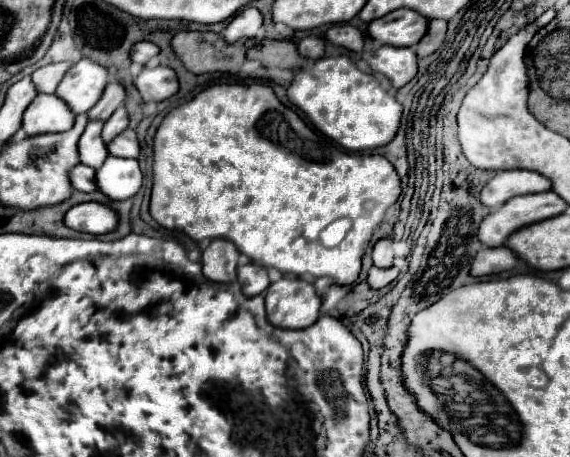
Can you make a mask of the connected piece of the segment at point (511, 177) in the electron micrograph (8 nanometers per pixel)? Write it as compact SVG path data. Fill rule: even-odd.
M504 170L498 172L484 188L480 194L482 204L486 204L488 209L495 211L506 200L522 194L540 194L540 192L550 192L552 184L550 178L530 172L530 170Z

